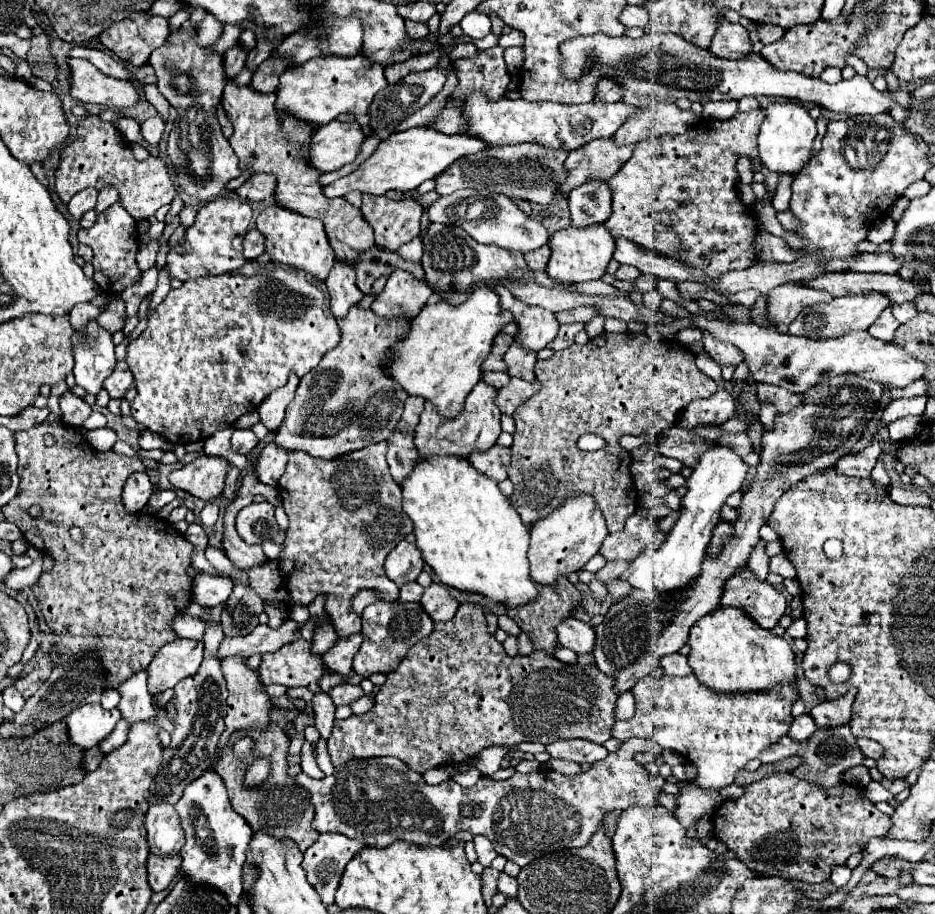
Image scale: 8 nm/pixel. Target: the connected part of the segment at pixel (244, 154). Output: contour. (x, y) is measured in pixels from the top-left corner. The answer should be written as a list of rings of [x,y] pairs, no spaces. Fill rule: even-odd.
[[[227,79],[221,103],[235,127],[229,143],[239,157],[241,169],[249,169],[251,173],[275,173],[275,199],[279,201],[279,205],[289,207],[301,215],[321,219],[329,245],[335,251],[335,259],[339,263],[355,267],[357,257],[375,245],[373,227],[361,217],[359,207],[351,205],[347,199],[325,197],[323,185],[319,183],[319,177],[323,173],[317,173],[317,169],[313,169],[313,165],[305,161],[305,145],[309,145],[313,133],[319,127],[313,127],[307,121],[301,121],[291,113],[277,109],[275,93],[257,93],[251,85],[237,85],[235,79]]]

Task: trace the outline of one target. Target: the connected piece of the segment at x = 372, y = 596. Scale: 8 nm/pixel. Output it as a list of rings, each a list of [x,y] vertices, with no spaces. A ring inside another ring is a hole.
[[[361,589],[361,591],[357,591],[357,595],[355,595],[353,601],[351,601],[351,609],[361,617],[363,609],[365,609],[367,605],[377,603],[377,601],[381,601],[381,595],[379,595],[375,589]]]

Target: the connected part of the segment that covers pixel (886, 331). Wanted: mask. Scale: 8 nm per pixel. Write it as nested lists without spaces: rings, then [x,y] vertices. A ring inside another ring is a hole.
[[[887,307],[887,309],[879,315],[879,319],[869,327],[869,333],[871,333],[873,337],[881,339],[881,341],[893,341],[897,327],[899,327],[899,323],[897,323],[897,319],[891,315],[891,309]]]

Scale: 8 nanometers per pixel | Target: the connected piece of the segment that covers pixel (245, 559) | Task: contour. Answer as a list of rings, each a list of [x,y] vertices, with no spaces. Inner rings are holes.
[[[233,501],[229,503],[225,511],[225,537],[223,537],[223,547],[229,555],[229,559],[239,567],[239,569],[255,569],[257,565],[263,565],[269,561],[269,557],[263,553],[261,545],[247,545],[241,541],[239,533],[235,531],[235,517],[239,513],[239,503]]]

